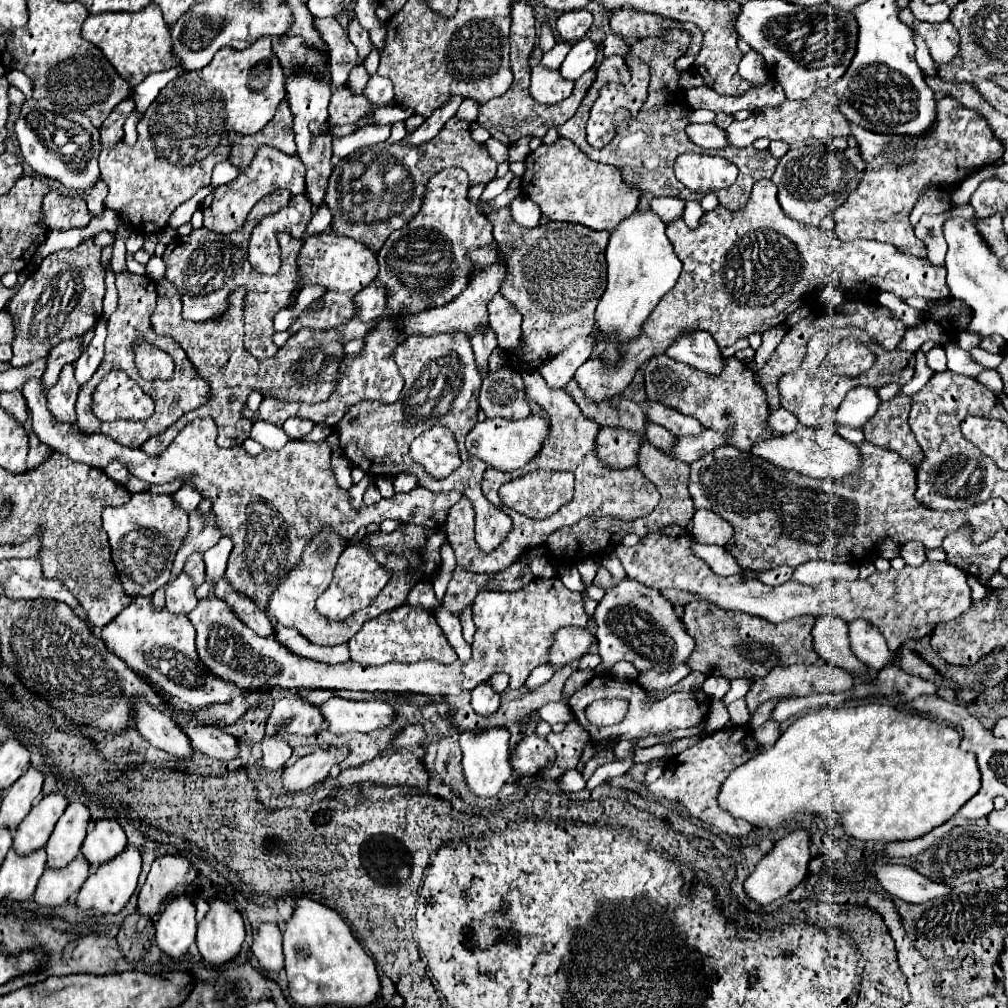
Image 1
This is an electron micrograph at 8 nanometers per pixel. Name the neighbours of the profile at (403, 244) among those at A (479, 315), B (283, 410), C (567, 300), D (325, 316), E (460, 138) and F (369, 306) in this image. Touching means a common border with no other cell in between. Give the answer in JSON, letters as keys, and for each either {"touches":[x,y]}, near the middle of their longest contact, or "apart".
{"A":{"touches":[444,304]},"B":{"touches":[398,310]},"C":{"touches":[487,219]},"D":{"touches":[378,265]},"E":{"touches":[423,199]},"F":{"touches":[386,292]}}

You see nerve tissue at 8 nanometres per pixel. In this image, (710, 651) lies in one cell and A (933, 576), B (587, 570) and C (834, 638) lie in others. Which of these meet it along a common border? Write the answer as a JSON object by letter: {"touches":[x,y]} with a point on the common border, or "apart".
{"A":{"touches":[753,614]},"B":"apart","C":{"touches":[812,641]}}

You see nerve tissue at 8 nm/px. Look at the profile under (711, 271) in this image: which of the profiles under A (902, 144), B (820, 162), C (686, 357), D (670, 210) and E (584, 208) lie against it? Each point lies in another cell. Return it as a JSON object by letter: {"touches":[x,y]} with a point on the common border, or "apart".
{"A":{"touches":[880,241]},"B":{"touches":[785,212]},"C":{"touches":[696,331]},"D":{"touches":[674,218]},"E":"apart"}

